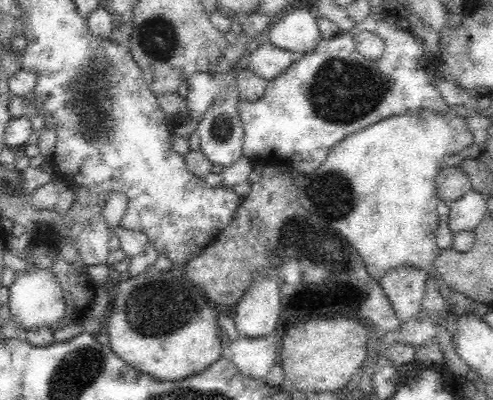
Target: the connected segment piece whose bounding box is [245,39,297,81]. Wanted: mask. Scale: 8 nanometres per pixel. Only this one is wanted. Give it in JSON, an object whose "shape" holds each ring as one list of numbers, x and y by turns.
{"shape":[[261,39,259,47,245,55,247,67,256,76,270,81,280,76,296,59,290,51,274,46,269,40]]}

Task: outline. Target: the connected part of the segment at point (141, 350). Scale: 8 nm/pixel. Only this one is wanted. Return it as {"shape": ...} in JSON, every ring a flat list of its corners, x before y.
{"shape":[[147,268,130,280,122,280,118,285,118,294,114,298,108,326,109,347,128,366,154,376,156,380,182,380,206,370,221,357,220,326,216,322,218,312,208,306,204,293,182,276,174,276,173,270,158,272]]}

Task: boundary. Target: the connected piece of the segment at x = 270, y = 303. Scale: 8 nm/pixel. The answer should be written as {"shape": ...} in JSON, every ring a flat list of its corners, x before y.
{"shape":[[258,276,238,301,234,317,236,330,248,338,266,338,280,328,276,322,281,316,280,289,275,276]]}

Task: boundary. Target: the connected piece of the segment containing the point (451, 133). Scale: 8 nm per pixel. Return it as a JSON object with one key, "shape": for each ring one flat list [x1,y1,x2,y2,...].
{"shape":[[418,110,416,112,408,113,405,116,390,116,385,120,380,120,378,123,372,124,370,127,358,130,349,136,346,136,345,140,338,142,332,150,330,155,326,158,326,161,320,165,316,170,310,172,310,175,299,176,295,184,300,190,300,204,318,214,322,220,326,220,334,230,338,230,348,243,356,250,356,253,362,258,369,275,374,280,382,280,382,276,386,276,388,272,394,272,396,269,405,267,415,267,418,269,432,270,436,258,441,254,441,249,436,243,436,236,434,232,438,228,438,213,436,211,437,199,435,198,436,188,435,180,437,174,442,167,440,164,444,159,451,155,462,155,464,148,473,144,473,133,466,123,466,118,462,118,457,115,456,112,450,110,446,113,430,113,430,111]]}

